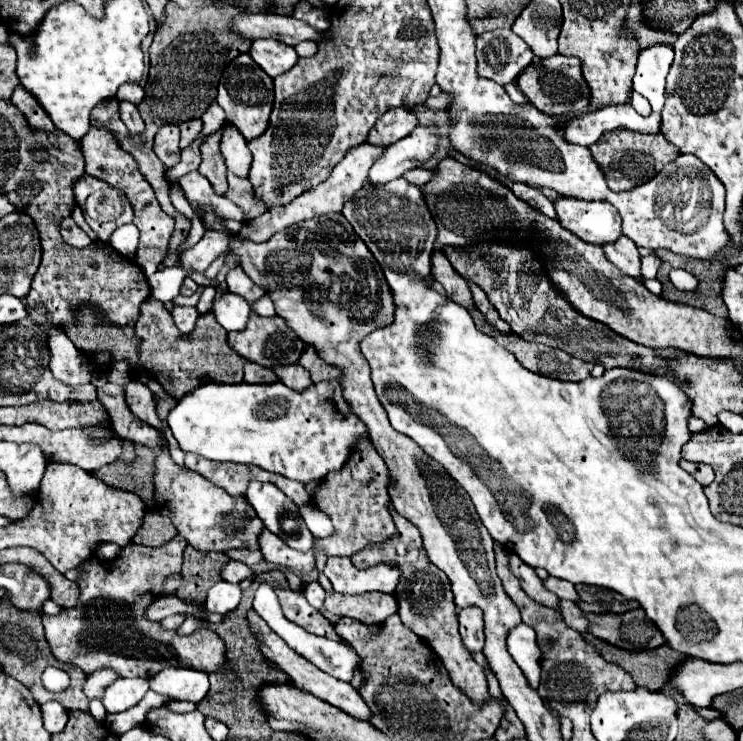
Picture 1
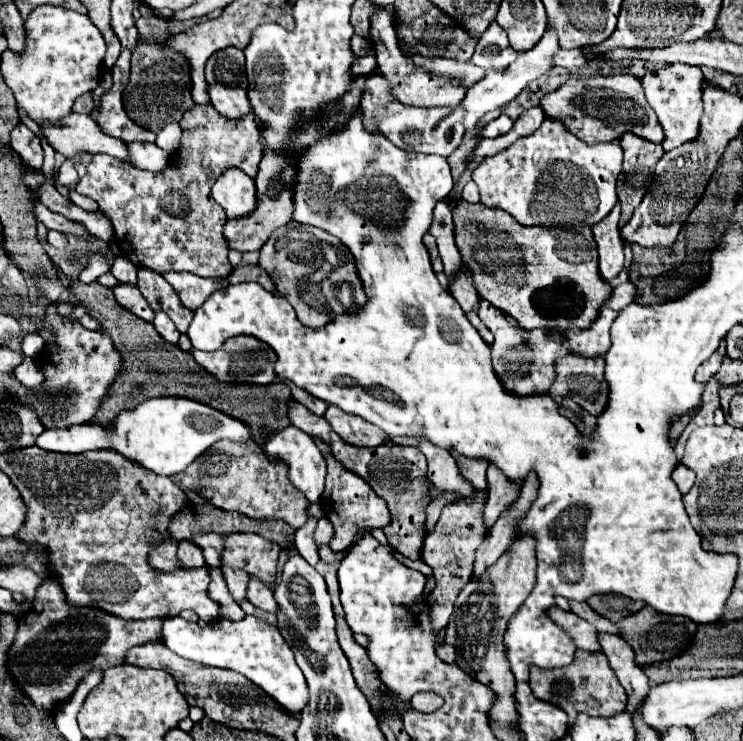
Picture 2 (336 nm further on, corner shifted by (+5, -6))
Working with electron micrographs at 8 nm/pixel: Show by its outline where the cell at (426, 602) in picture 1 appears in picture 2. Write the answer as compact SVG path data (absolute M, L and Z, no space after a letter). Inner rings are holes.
M326 454L326 464L328 464L328 474L326 474L326 488L322 492L320 504L328 520L332 520L334 526L334 538L330 540L330 548L334 552L346 550L352 544L352 538L358 530L362 528L384 528L386 522L390 522L390 514L386 510L386 502L370 490L362 478L356 474L350 474L344 466L338 466L338 460L332 458L332 454Z

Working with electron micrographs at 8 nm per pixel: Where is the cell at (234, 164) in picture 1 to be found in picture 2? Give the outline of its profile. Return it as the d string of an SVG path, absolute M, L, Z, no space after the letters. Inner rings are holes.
M226 170L214 184L212 198L226 210L228 220L246 218L256 210L254 180L242 170Z

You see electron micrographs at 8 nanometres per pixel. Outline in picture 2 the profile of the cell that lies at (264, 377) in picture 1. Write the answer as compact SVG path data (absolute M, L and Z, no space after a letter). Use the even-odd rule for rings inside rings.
M294 402L290 406L290 422L306 432L308 436L320 438L324 444L330 444L332 456L350 472L358 474L364 478L370 488L388 504L390 510L390 524L384 526L384 534L388 542L404 556L416 560L418 550L422 548L424 536L426 536L426 506L428 506L428 496L430 496L430 482L426 482L426 458L420 452L420 448L414 446L378 446L378 448L356 448L350 444L344 444L344 440L330 428L330 424L314 416L310 410L306 410L302 404Z

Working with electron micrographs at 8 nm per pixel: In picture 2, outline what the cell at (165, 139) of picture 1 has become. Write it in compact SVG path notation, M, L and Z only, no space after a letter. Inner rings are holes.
M130 142L126 146L128 146L128 154L130 154L130 164L136 166L136 168L140 168L140 170L158 172L170 160L170 154L164 152L164 150L160 150L156 144Z

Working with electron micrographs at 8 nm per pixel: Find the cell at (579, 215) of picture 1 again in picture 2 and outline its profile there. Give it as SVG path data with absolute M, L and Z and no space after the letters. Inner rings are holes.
M546 118L534 134L518 138L514 144L510 144L496 156L484 158L472 170L472 180L480 188L480 198L484 206L508 212L522 226L594 226L596 222L606 218L606 214L618 202L616 178L620 170L622 148L618 142L586 144L578 140L572 132L568 132L562 122Z

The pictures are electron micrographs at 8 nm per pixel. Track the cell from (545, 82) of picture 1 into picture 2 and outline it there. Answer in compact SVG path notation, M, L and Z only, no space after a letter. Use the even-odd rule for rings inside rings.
M616 74L616 76L592 76L588 80L584 78L570 78L564 86L560 86L556 92L550 92L542 98L540 106L544 108L548 118L556 118L560 120L576 138L580 138L582 142L590 142L590 144L598 144L598 142L610 142L610 140L618 140L622 134L632 132L644 140L650 140L654 144L662 144L664 140L664 130L654 114L654 110L650 108L650 104L644 98L644 90L640 84L640 78L632 76L632 74Z

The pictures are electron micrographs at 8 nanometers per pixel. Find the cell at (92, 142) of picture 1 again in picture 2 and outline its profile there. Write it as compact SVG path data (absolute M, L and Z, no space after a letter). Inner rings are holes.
M194 104L180 120L182 140L176 154L172 154L170 164L160 172L146 172L136 170L134 166L126 166L126 162L110 158L106 154L96 154L88 164L88 172L84 178L78 180L76 192L92 198L98 208L110 218L116 244L122 254L136 264L138 268L150 268L156 272L192 272L202 278L220 278L232 272L228 262L228 246L222 238L222 230L226 224L226 214L222 206L218 206L210 194L214 182L226 168L240 168L242 172L256 178L258 164L262 156L262 144L258 144L258 126L254 122L254 112L238 118L228 120L214 110L210 104Z

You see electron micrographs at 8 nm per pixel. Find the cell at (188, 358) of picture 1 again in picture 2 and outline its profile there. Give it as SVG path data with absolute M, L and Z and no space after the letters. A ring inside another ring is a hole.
M118 284L112 288L114 296L116 296L116 302L122 306L122 308L128 308L132 314L138 314L138 318L142 320L148 320L154 318L154 312L152 308L148 306L148 302L142 298L138 286L130 286L130 284Z

